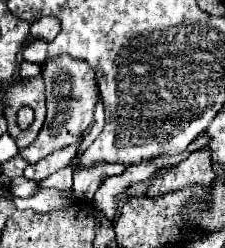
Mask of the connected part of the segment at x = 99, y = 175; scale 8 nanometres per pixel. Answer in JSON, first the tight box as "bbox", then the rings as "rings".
{"bbox":[73,164,126,199],"rings":[[[121,164],[109,165],[95,165],[95,167],[87,167],[79,173],[73,175],[73,189],[75,189],[75,195],[79,199],[91,199],[95,195],[95,191],[99,189],[101,181],[109,175],[117,175],[117,167],[119,167],[119,173],[123,173],[126,167]]]}

